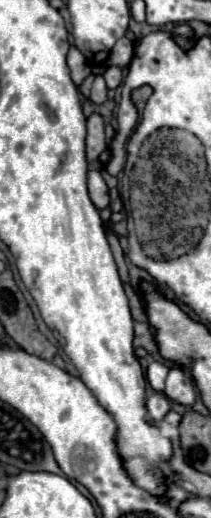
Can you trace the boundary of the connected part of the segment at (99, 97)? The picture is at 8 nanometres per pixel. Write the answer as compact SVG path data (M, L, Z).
M96 75L94 79L94 85L92 85L92 95L90 99L96 103L96 105L102 105L106 99L108 99L108 87L106 87L106 81L102 75Z

